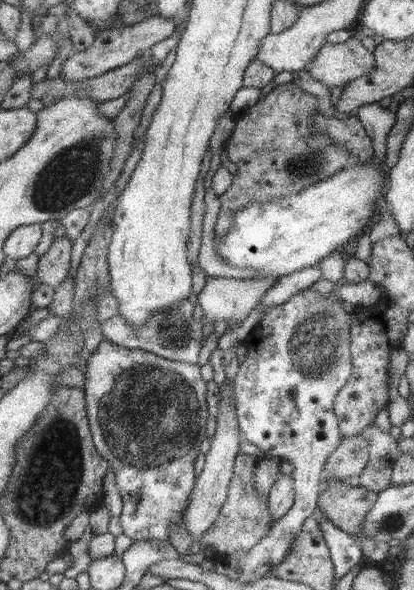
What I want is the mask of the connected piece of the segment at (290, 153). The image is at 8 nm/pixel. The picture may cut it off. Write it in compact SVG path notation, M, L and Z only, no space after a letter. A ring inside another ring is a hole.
M286 82L276 85L253 106L235 115L234 130L222 147L229 161L236 165L237 174L233 176L230 187L218 196L220 208L213 225L215 239L222 238L228 232L232 226L232 213L244 208L250 200L258 200L258 202L264 202L268 198L280 200L280 196L288 196L316 181L324 180L351 163L350 155L344 147L333 143L326 135L313 133L313 126L307 127L309 125L307 121L312 116L312 112L320 113L317 109L317 98L294 83Z

